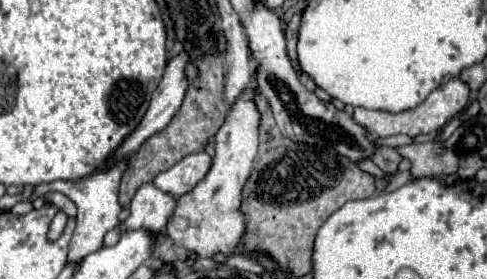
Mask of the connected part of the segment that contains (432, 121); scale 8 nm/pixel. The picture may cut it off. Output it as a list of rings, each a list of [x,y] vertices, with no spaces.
[[[451,78],[445,86],[441,86],[439,90],[433,90],[425,102],[421,102],[417,108],[413,110],[405,110],[405,112],[383,112],[383,110],[365,110],[365,108],[355,108],[355,122],[365,126],[367,130],[375,132],[377,136],[391,136],[391,134],[409,134],[409,136],[417,136],[417,134],[429,134],[433,130],[441,130],[451,118],[455,118],[457,114],[461,114],[467,104],[469,104],[469,86],[461,80],[461,78]]]

